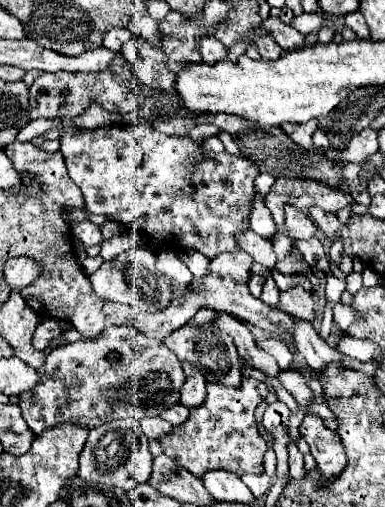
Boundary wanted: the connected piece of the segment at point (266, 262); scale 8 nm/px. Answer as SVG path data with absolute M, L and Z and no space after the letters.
M246 231L246 233L240 233L240 235L238 235L238 245L240 245L246 253L250 253L256 263L274 269L274 265L276 265L276 255L272 253L272 243L270 243L268 239L256 235L254 231Z

